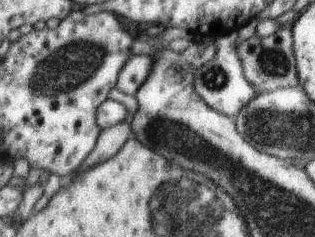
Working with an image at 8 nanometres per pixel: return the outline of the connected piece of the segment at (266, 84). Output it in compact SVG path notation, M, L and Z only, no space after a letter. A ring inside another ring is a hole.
M283 25L275 33L260 37L253 35L238 46L245 78L256 88L256 92L271 92L279 88L299 87L296 71L296 58L293 50L292 30L289 25Z

